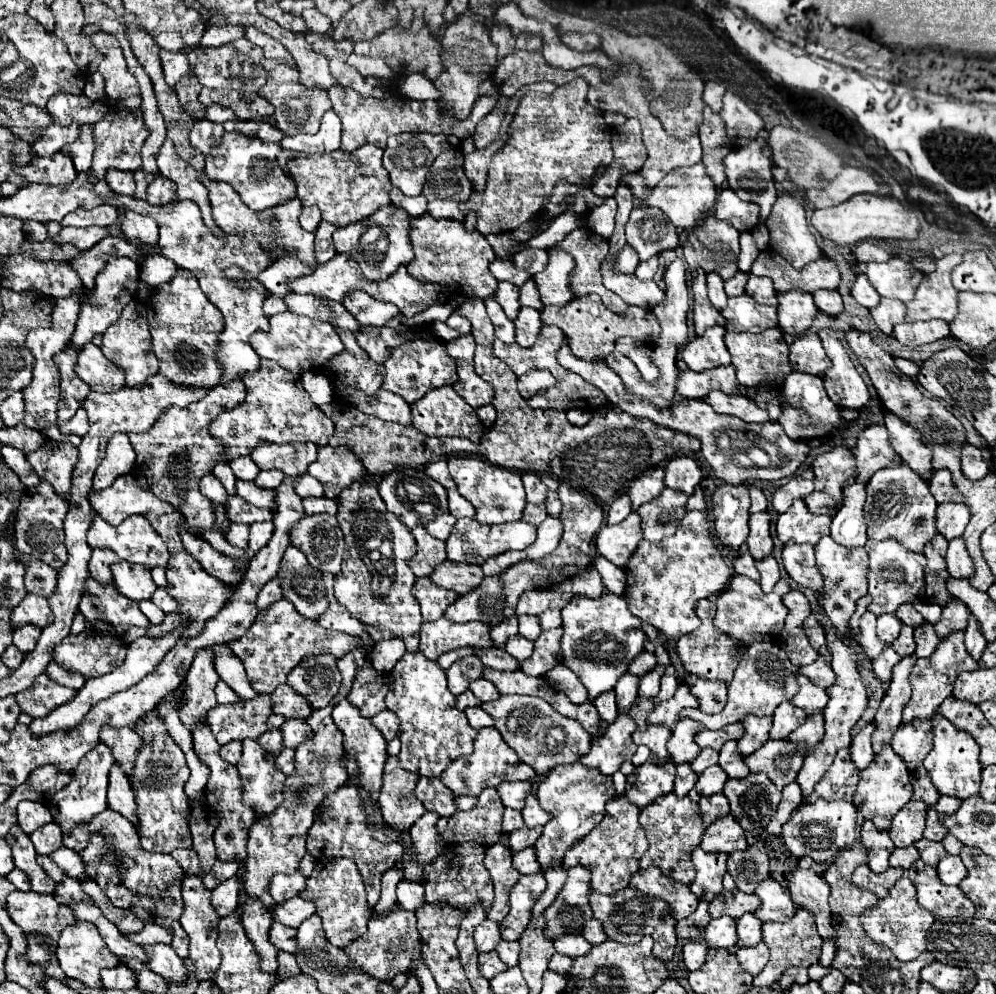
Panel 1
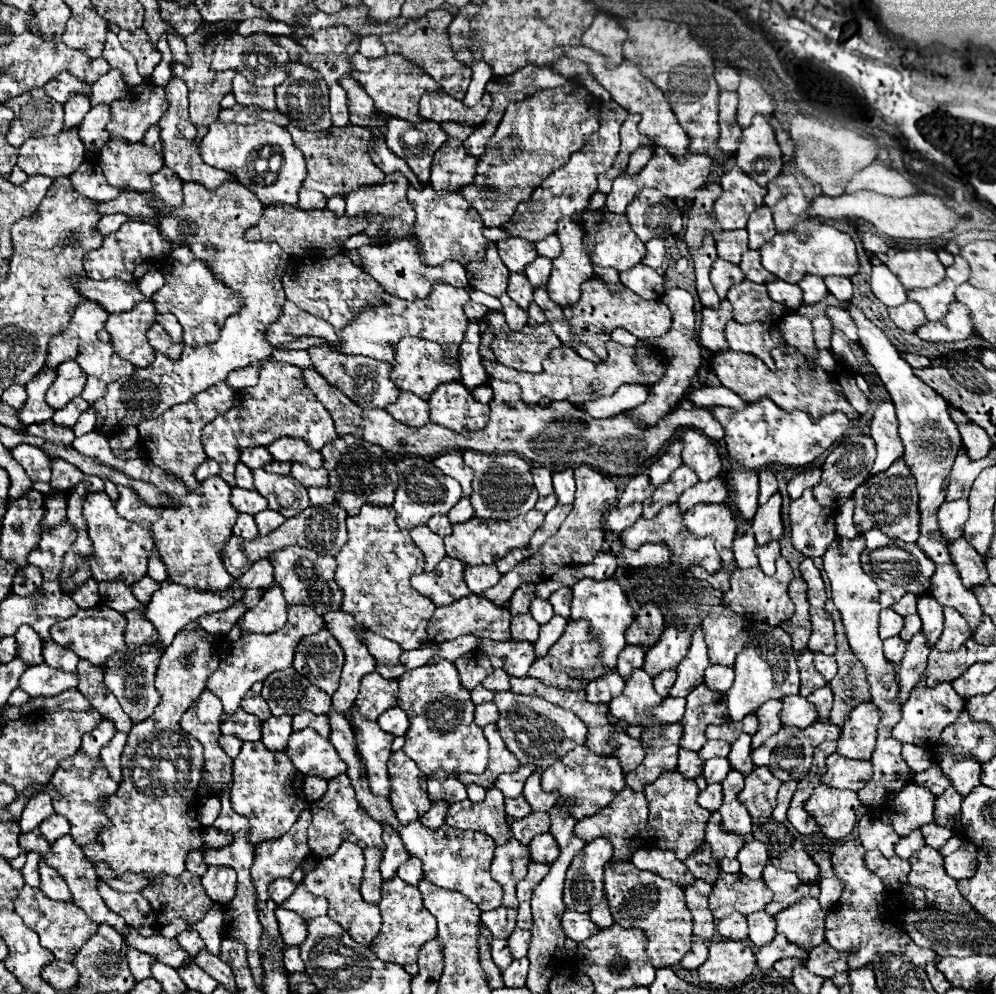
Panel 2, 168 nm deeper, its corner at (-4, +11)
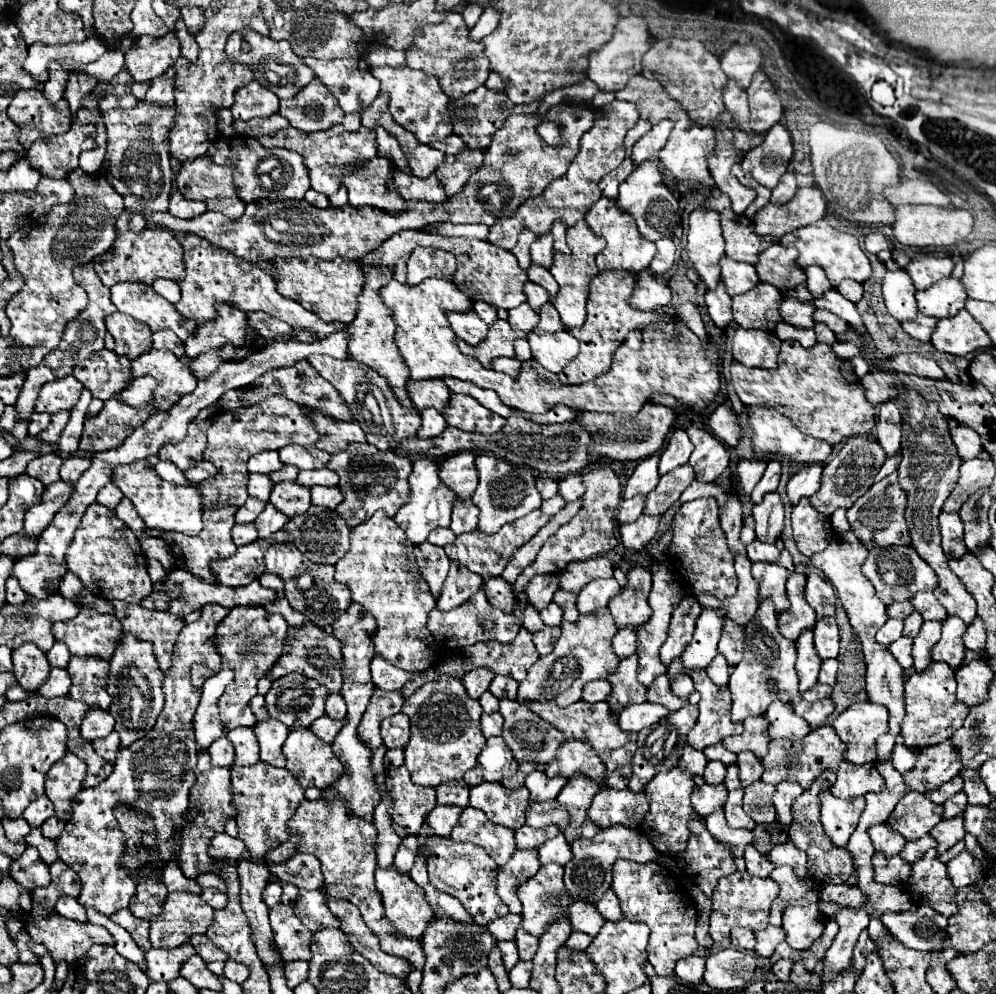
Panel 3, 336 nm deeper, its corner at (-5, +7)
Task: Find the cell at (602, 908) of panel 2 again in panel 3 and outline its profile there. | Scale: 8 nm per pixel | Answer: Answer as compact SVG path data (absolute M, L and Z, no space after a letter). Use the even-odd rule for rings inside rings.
M607 890L605 896L595 904L599 914L605 918L605 920L611 920L611 922L619 922L623 918L621 914L621 908L619 908L619 900L615 896L613 890Z

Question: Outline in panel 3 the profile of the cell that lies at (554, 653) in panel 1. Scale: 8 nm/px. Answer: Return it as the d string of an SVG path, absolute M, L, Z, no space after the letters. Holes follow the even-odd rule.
M545 626L545 628L541 628L539 632L533 634L533 642L535 642L541 656L545 656L545 654L549 654L553 650L553 646L555 646L555 642L559 638L559 632L561 632L559 626L555 626L555 628Z

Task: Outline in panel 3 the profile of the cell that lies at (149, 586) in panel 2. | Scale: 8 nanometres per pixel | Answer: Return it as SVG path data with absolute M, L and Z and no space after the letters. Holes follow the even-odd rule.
M157 590L141 600L141 606L147 610L165 610L167 604L169 604L169 596L163 592L157 592Z

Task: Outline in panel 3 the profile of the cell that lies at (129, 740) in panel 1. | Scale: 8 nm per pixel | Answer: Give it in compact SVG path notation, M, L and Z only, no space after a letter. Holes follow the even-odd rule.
M71 656L67 666L73 686L69 696L73 700L83 700L87 706L97 706L109 710L111 696L105 690L105 678L109 672L109 662L99 658L77 658Z

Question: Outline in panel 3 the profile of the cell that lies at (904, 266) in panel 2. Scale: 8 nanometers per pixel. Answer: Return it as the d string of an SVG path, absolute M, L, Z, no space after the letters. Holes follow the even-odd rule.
M923 256L917 260L911 260L905 270L909 272L909 278L913 280L913 286L917 290L925 290L931 284L939 282L941 278L951 276L953 262L949 256L945 258L935 258L935 256Z

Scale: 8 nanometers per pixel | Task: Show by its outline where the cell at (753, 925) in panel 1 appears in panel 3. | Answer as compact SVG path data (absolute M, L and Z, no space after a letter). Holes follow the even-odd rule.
M767 926L763 930L755 930L755 938L757 938L757 944L755 944L755 952L759 956L765 956L769 958L773 952L775 952L775 946L785 940L785 932L783 928L777 928L777 926Z

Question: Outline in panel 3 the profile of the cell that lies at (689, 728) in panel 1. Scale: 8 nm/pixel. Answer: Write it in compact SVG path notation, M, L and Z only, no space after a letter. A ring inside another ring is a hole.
M703 670L691 674L695 690L701 694L699 720L687 734L687 744L695 750L703 750L711 744L721 742L725 736L741 734L743 726L731 722L731 698L729 692L717 688Z

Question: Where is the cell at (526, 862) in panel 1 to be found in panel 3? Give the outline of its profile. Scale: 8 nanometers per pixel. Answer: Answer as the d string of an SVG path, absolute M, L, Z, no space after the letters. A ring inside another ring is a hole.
M559 832L555 838L547 840L543 846L539 846L539 860L541 864L561 864L565 866L571 860L571 846L567 844L565 836Z

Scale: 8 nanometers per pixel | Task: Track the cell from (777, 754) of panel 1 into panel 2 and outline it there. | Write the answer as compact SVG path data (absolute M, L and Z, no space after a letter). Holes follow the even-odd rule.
M816 722L816 724L812 724L810 728L804 728L804 730L784 726L778 734L770 736L760 748L756 748L752 752L752 760L754 760L756 766L770 768L770 772L774 776L778 776L782 782L786 782L788 778L802 780L810 772L812 756L814 756L816 746L822 744L824 740L838 740L838 738L840 738L840 728L832 722Z

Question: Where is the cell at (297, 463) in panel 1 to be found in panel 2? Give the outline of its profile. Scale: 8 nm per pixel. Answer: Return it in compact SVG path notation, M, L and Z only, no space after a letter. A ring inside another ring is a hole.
M280 438L274 444L270 444L268 450L274 456L274 460L278 460L278 462L300 462L310 468L322 466L322 454L318 450L306 448L306 444L302 444L302 440Z

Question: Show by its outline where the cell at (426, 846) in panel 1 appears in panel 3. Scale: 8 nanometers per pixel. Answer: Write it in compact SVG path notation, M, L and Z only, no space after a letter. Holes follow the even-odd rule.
M435 806L429 816L427 816L427 824L433 828L433 832L437 836L449 836L451 834L451 828L457 824L459 820L459 814L463 810L461 808L455 808L455 806Z

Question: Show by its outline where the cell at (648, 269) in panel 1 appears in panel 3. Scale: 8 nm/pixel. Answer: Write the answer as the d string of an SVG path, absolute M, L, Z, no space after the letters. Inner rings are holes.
M661 238L655 244L657 244L657 254L651 260L649 270L653 270L655 274L665 274L675 262L675 244L671 238Z

